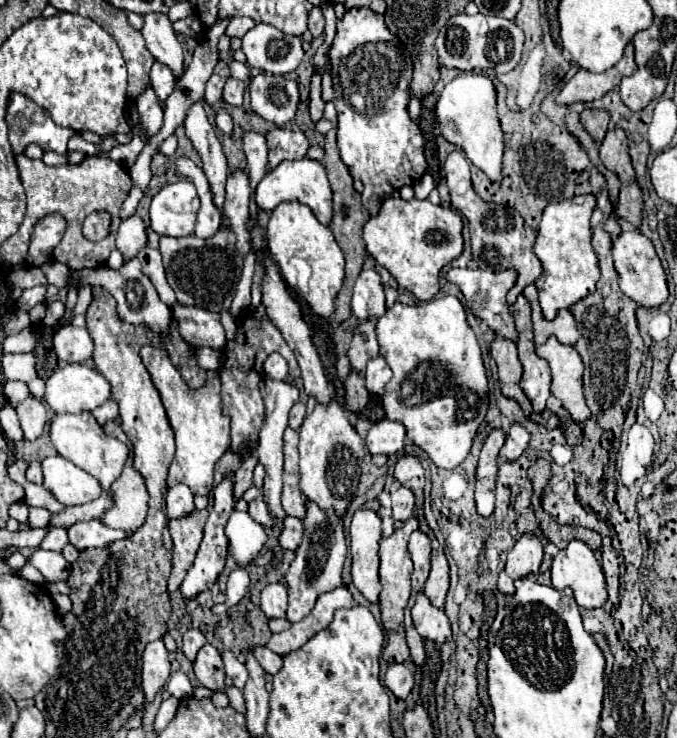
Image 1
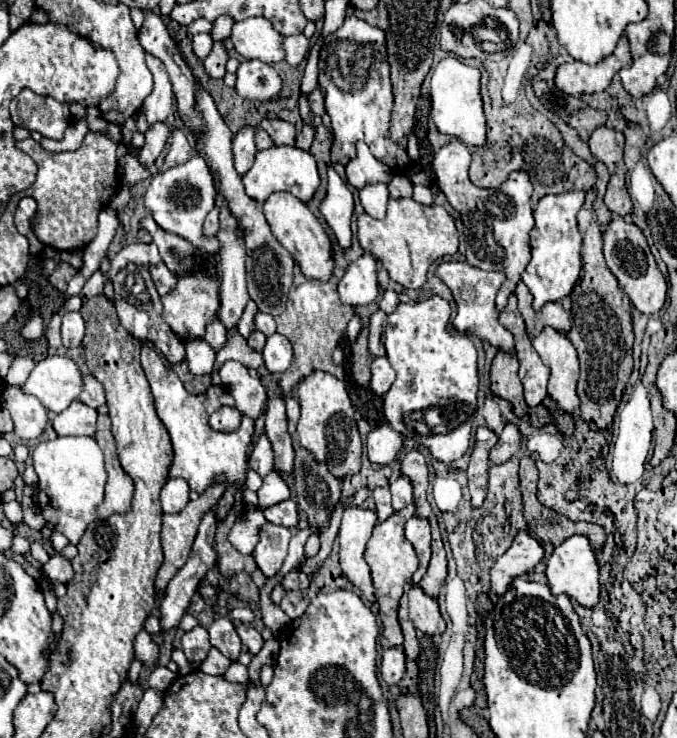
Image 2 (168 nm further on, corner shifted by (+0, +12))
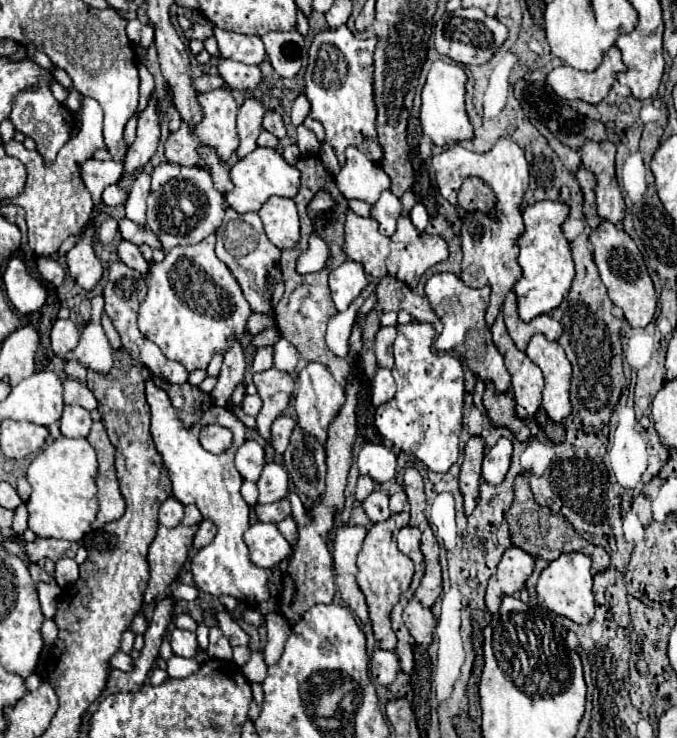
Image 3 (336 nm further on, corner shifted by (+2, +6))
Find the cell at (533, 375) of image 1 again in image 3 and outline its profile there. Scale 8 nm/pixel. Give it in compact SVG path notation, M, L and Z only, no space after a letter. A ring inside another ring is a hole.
M503 314L497 316L495 324L491 326L493 342L497 350L505 358L505 366L511 372L511 386L513 396L517 402L517 416L529 418L533 416L541 406L541 390L543 390L543 374L537 364L533 364L525 352L521 352L515 342L511 340Z

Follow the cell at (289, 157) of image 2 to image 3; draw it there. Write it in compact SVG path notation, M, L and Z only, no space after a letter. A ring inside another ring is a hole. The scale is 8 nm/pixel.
M255 148L249 156L237 160L231 168L231 180L235 184L233 192L227 194L227 204L239 214L257 212L271 196L295 198L301 186L301 172L297 166L285 162L285 158L275 148Z

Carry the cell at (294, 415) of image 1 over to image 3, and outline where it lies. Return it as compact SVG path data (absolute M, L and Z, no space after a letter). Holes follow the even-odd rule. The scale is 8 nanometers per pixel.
M279 416L273 422L273 426L271 426L271 436L273 436L271 446L273 446L273 450L277 454L283 454L285 452L293 428L295 428L295 416Z

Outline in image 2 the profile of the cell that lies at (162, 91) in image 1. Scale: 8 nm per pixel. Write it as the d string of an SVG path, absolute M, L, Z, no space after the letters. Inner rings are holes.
M145 52L145 64L153 74L155 86L153 86L153 92L143 100L143 106L139 110L137 130L143 134L147 132L147 128L151 128L151 124L165 122L169 112L173 112L173 90L171 90L167 70L163 68L163 62L151 56L149 52Z

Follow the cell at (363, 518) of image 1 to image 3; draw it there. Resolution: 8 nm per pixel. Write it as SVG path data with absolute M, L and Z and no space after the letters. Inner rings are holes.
M341 524L335 530L335 540L333 540L333 562L335 562L335 584L347 602L347 606L353 610L353 614L367 624L369 614L367 614L367 602L365 596L357 584L357 566L355 558L361 550L363 538L367 534L365 526L359 524Z

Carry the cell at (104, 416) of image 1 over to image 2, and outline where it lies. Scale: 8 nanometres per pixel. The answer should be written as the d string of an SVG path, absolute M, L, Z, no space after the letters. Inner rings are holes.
M83 368L83 392L79 394L79 400L91 408L99 408L105 404L105 390L101 382L97 382L85 368Z

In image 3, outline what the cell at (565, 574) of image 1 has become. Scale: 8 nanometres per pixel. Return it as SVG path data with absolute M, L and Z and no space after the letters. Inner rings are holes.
M583 552L561 554L557 560L549 562L549 566L541 572L537 582L537 594L543 596L545 606L555 612L571 618L577 624L589 624L595 614L595 596L593 596L593 572L591 572L591 558Z

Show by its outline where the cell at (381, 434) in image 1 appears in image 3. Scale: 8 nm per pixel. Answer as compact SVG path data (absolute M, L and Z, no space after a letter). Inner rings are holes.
M367 442L359 452L361 474L371 476L375 482L387 482L395 478L397 456L391 452L389 444Z

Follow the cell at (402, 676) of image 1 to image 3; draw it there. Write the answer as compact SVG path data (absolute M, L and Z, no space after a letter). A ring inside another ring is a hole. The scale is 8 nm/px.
M377 648L373 652L373 658L371 658L371 676L377 684L381 686L391 686L397 678L397 672L399 672L399 658L395 652L391 650L381 650Z

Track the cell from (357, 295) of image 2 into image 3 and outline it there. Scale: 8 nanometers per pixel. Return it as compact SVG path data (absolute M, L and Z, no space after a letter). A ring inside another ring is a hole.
M347 260L329 274L329 288L339 312L347 310L349 304L367 288L369 280L363 270L363 264Z

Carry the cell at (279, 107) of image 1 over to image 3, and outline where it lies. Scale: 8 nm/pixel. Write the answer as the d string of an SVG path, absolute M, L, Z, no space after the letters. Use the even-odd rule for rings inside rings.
M221 60L219 74L231 90L239 90L243 94L255 90L263 78L259 66L247 66L247 64L233 62L233 60Z

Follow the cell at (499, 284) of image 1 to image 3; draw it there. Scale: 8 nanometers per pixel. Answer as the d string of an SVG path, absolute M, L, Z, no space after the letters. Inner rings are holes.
M439 272L433 274L425 284L425 294L431 300L433 310L443 320L443 330L435 342L437 350L459 354L469 370L473 370L483 380L491 380L495 384L497 392L505 392L511 388L511 374L503 362L501 352L493 344L493 336L489 334L489 326L485 324L485 310L489 306L489 294L491 288L469 288L457 274L451 272Z

